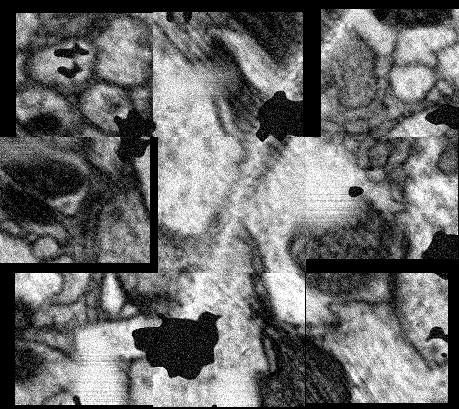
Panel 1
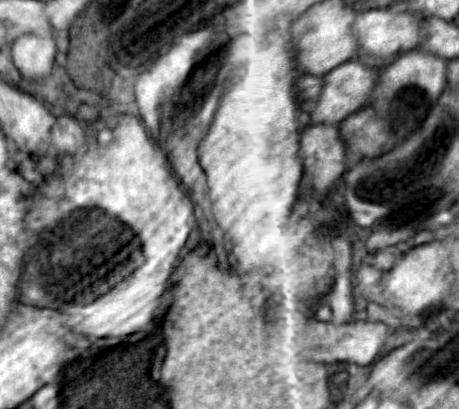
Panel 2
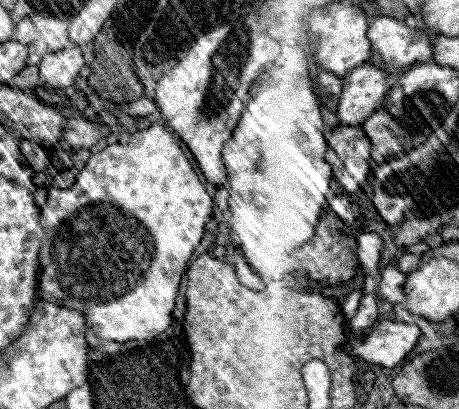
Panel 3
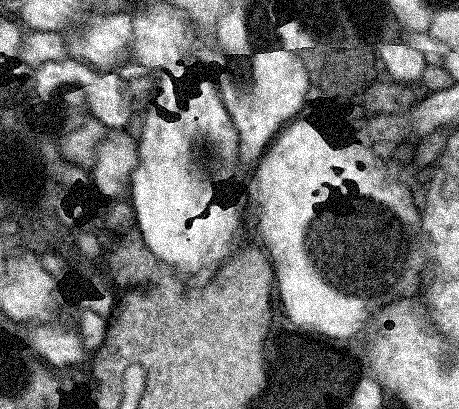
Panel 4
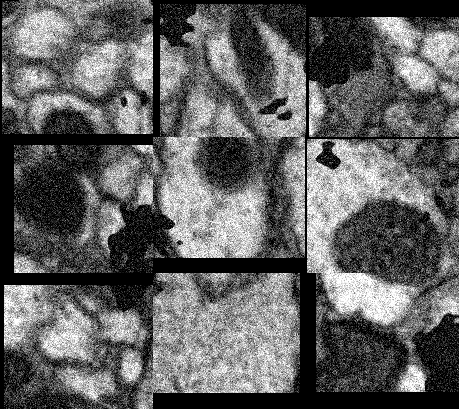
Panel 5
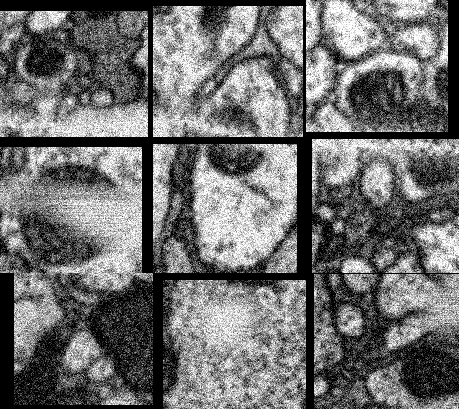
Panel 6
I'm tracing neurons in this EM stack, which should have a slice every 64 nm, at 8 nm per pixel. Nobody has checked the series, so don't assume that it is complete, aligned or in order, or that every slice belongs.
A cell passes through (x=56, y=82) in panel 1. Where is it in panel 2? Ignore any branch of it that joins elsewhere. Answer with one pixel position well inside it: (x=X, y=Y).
(x=389, y=34)

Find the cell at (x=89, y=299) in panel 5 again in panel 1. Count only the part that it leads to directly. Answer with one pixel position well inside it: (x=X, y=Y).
(x=46, y=248)

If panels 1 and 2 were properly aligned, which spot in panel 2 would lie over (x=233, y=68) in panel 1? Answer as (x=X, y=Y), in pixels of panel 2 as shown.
(x=198, y=70)

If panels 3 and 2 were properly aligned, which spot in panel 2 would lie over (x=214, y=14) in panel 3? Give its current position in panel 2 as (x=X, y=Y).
(x=197, y=13)

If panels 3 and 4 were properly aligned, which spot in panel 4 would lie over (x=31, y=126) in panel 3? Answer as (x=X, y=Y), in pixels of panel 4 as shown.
(x=431, y=124)

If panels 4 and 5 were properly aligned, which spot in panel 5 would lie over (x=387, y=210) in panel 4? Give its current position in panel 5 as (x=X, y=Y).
(x=412, y=214)

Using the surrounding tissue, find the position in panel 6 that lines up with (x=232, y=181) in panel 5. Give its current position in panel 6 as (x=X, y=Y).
(x=230, y=157)

